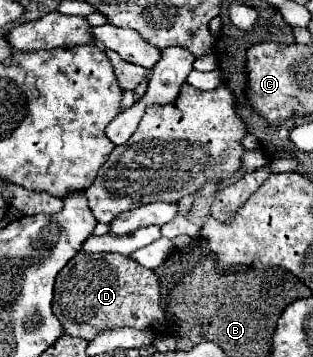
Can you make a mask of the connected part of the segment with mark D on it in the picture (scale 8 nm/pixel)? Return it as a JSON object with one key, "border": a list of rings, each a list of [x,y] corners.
{"border":[[[77,253],[57,275],[53,293],[53,313],[61,321],[65,333],[93,341],[99,333],[133,327],[149,331],[155,323],[165,321],[161,309],[161,293],[157,275],[139,265],[129,255],[101,253],[81,255]]]}

